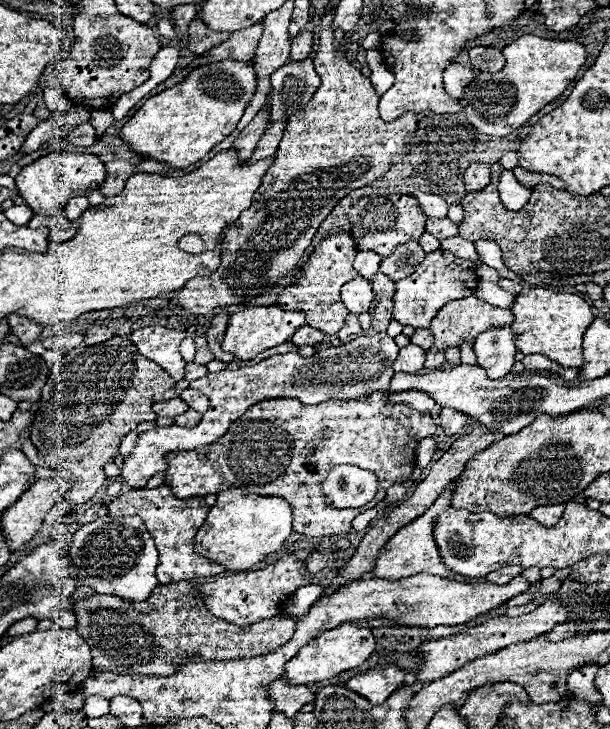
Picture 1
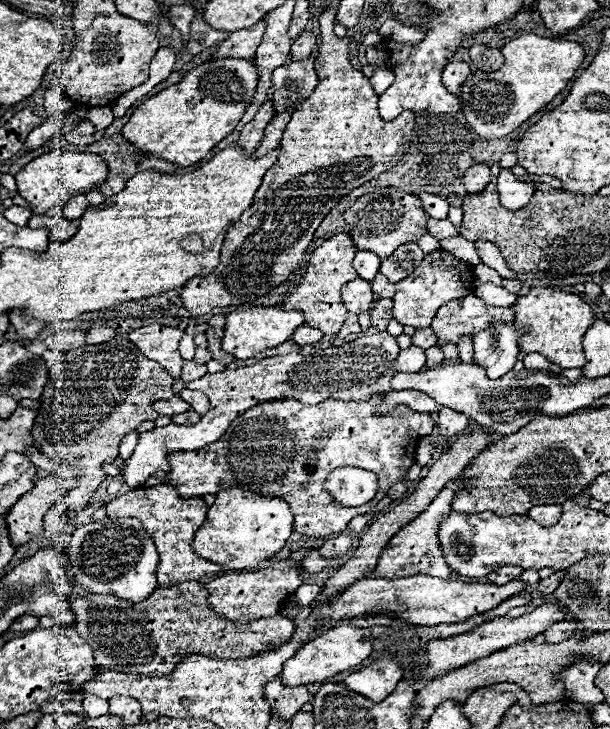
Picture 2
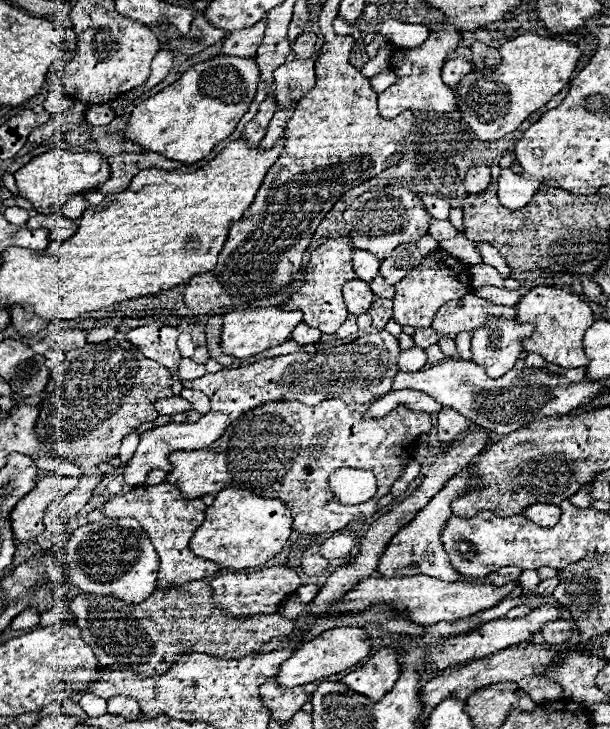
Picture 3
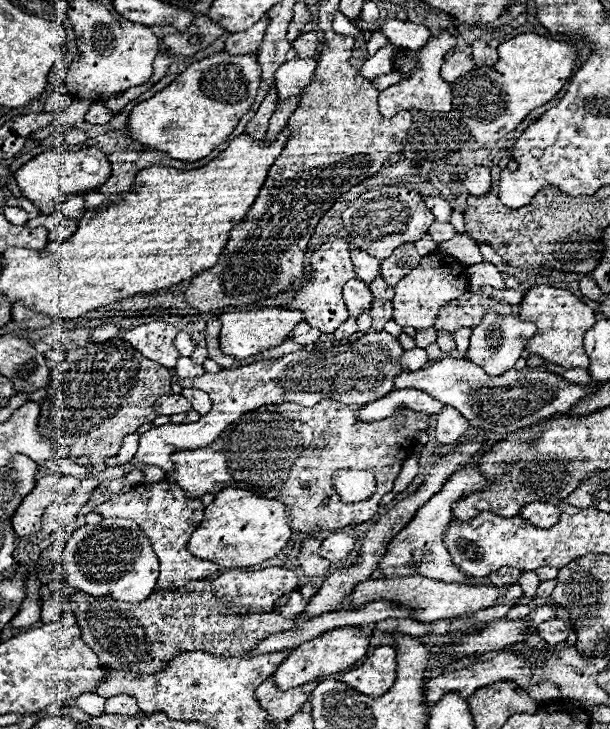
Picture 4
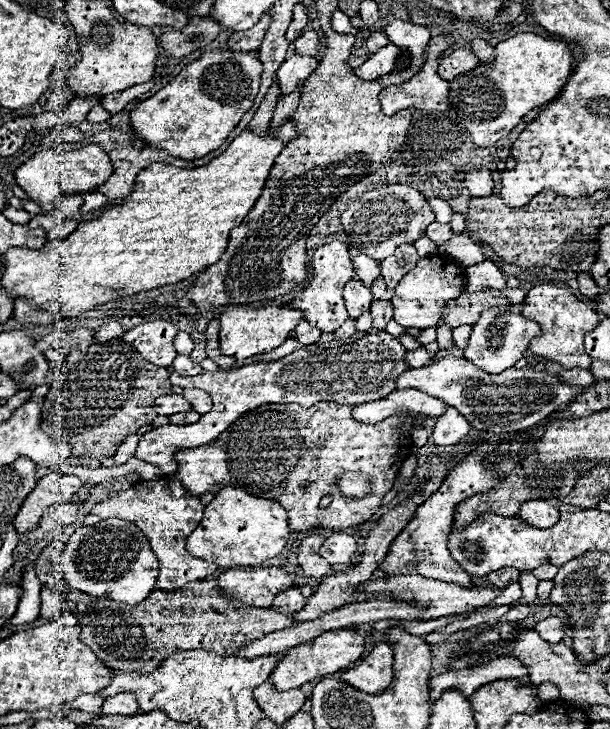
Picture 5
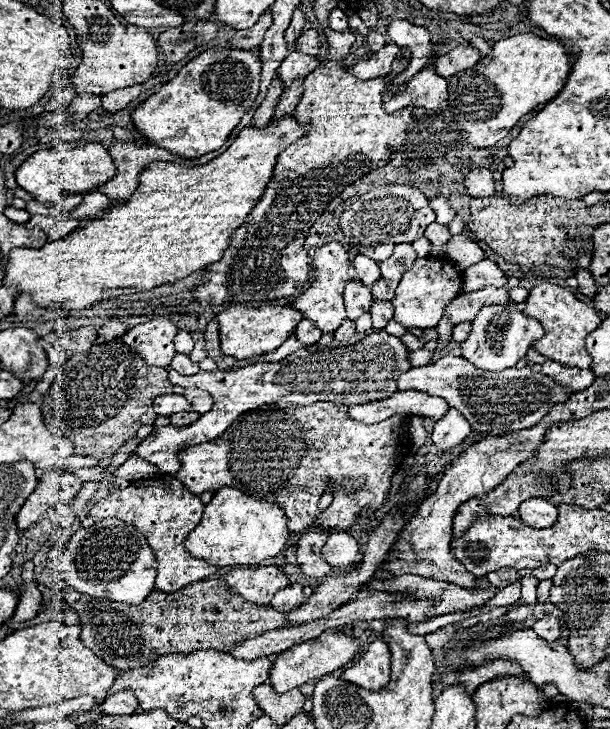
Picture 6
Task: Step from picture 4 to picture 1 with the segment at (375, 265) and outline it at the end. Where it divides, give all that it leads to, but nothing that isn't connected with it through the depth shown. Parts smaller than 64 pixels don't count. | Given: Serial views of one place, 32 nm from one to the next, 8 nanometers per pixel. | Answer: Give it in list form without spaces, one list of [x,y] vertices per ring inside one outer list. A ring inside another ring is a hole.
[[[360,250],[356,254],[356,260],[354,260],[354,268],[358,270],[360,276],[364,276],[366,280],[372,280],[372,276],[378,272],[380,268],[380,260],[382,256],[372,252],[372,250]]]

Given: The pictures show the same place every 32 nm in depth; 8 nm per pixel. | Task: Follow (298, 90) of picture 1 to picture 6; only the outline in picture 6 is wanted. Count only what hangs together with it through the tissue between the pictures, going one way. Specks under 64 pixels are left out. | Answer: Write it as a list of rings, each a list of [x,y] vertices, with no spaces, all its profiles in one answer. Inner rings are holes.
[[[296,51],[290,52],[278,68],[278,76],[282,80],[284,90],[288,88],[288,84],[292,84],[292,80],[304,78],[308,72],[312,72],[319,64],[320,61],[316,57]]]

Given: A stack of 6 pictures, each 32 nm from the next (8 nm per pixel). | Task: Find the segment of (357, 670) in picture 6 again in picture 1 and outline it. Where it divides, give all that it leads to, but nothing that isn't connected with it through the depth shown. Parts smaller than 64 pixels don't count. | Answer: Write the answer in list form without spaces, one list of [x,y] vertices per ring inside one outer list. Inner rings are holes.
[[[384,664],[364,674],[352,676],[346,682],[346,686],[352,692],[364,696],[370,704],[384,704],[384,700],[388,700],[388,696],[392,696],[392,692],[396,692],[396,688],[400,688],[400,684],[404,682],[406,682],[404,670],[396,668],[394,664]]]

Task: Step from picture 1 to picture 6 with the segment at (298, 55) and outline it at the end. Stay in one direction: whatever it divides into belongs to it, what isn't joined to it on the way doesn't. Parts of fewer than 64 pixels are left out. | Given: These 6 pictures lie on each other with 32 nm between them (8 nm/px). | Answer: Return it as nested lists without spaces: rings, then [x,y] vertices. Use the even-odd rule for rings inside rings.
[[[316,30],[302,32],[302,36],[294,42],[294,48],[298,52],[310,54],[310,56],[318,56],[318,52],[320,52],[320,36],[318,36],[318,32]]]

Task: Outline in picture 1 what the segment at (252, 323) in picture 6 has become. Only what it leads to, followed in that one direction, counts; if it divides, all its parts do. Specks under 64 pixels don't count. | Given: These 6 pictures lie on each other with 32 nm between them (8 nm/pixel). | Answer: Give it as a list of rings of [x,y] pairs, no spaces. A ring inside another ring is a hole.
[[[254,306],[254,308],[246,308],[242,312],[236,312],[230,316],[228,320],[228,330],[224,334],[222,340],[222,348],[226,352],[232,352],[236,358],[240,360],[252,360],[256,358],[260,352],[280,346],[284,342],[290,342],[292,334],[302,328],[306,324],[306,316],[304,312],[298,310],[282,310],[278,306]]]

